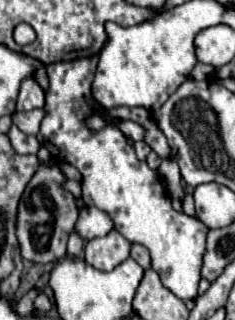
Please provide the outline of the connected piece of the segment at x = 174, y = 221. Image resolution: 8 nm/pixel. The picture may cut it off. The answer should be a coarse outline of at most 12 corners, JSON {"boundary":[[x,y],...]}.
{"boundary":[[97,56],[47,66],[37,138],[85,204],[195,300],[207,226],[173,210],[117,126],[83,124]]}

